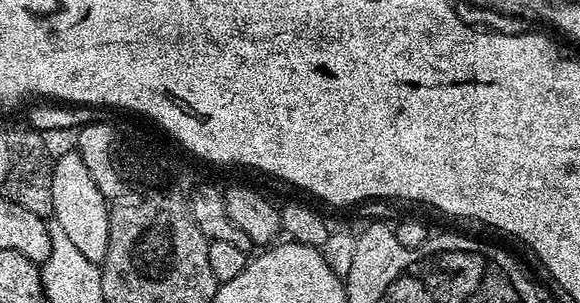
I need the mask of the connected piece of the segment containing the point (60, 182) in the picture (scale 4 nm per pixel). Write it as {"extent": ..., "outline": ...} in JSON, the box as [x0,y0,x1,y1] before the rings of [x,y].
{"extent":[50,152,111,263],"outline":[[[76,152],[62,154],[53,159],[50,172],[53,221],[58,221],[57,229],[65,238],[72,240],[76,248],[92,262],[101,263],[108,252],[108,228],[111,207],[106,206],[107,195],[100,192],[96,180],[84,168],[84,160]]]}

